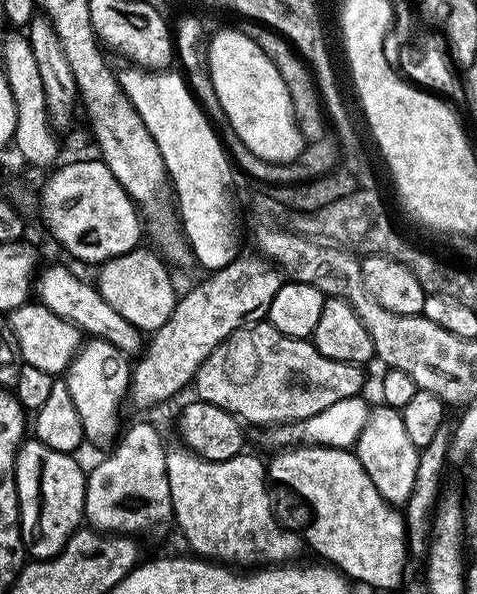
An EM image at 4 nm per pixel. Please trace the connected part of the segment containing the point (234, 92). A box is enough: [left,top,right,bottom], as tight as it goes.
[207,30,307,163]

